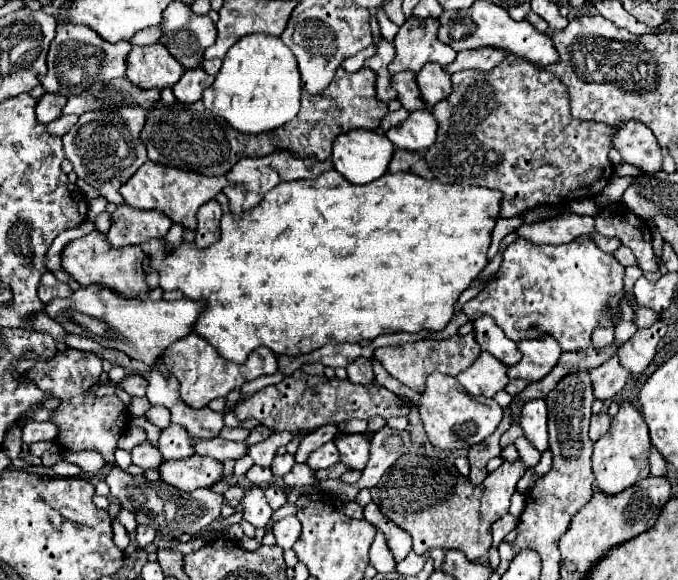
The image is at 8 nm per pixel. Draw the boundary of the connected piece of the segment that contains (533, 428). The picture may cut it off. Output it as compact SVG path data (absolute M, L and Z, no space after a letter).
M527 400L521 410L521 428L525 438L539 450L547 450L547 406L545 400Z

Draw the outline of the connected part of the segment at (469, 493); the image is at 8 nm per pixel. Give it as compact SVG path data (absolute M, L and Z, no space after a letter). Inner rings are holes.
M403 454L383 474L379 484L371 488L371 496L373 496L373 502L379 506L379 510L391 522L395 522L399 528L403 528L405 532L411 534L415 554L425 554L431 548L443 548L443 550L455 548L455 550L461 550L467 556L467 560L475 562L481 556L485 556L487 550L491 548L491 526L493 526L493 522L497 522L501 516L505 516L509 512L509 500L515 492L515 486L519 482L519 478L525 474L525 470L527 468L525 468L521 458L517 458L513 462L505 460L493 474L489 474L485 478L483 484L475 486L465 476L461 476L455 466L451 466L451 464L447 464L439 458Z

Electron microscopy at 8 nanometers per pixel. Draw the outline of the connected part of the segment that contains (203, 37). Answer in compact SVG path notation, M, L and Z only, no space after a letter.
M171 2L163 12L163 24L159 26L163 32L159 42L185 68L201 64L205 48L217 38L213 20L209 16L195 14L191 6L183 2Z

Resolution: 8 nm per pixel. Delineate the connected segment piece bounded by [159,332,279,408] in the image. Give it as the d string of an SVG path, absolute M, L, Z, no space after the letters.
M193 332L187 334L185 338L173 342L165 350L165 356L163 356L163 360L159 360L159 364L161 364L163 372L177 376L177 380L181 384L181 388L179 388L181 400L187 402L191 408L203 408L211 400L225 398L231 390L241 388L245 384L245 380L249 382L249 380L255 380L255 378L259 378L263 374L275 374L279 370L277 356L265 346L251 352L251 356L249 356L249 360L245 364L233 364L233 362L223 360L209 342L205 342L203 338L199 338Z

